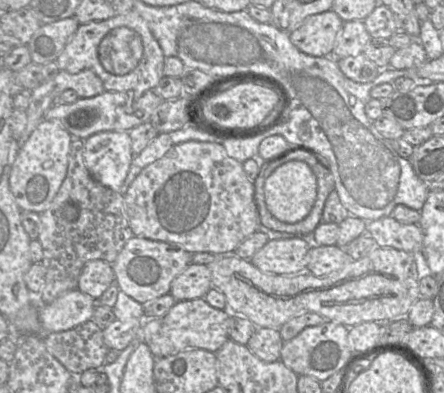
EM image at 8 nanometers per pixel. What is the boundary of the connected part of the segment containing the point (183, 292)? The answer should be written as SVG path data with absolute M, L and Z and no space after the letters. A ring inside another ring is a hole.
M190 263L172 281L169 293L176 301L204 297L212 287L208 265Z

